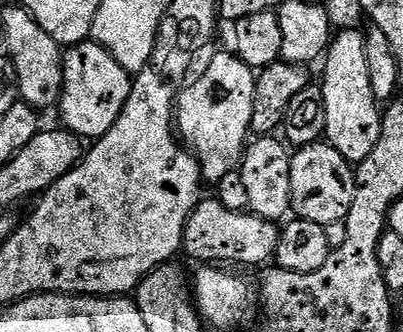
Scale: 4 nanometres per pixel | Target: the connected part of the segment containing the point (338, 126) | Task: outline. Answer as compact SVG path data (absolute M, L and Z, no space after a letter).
M346 29L335 36L326 50L320 88L324 95L324 115L326 116L325 140L344 159L357 163L372 155L372 147L380 140L383 110L372 95L372 82L368 79L368 59L364 59L365 36L354 29Z

